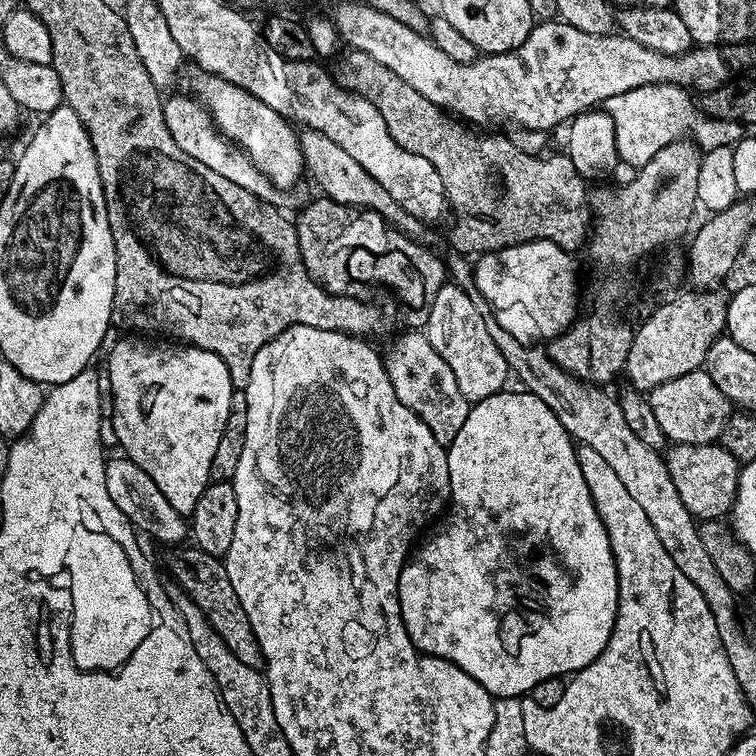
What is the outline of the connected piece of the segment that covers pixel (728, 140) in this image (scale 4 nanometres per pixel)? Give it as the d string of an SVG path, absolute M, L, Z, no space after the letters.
M676 84L638 86L634 90L626 90L626 94L614 94L614 98L610 98L606 102L606 111L608 117L614 122L616 149L621 160L637 166L645 164L650 162L650 158L654 158L654 154L658 154L658 150L662 150L662 146L670 146L670 142L681 138L691 138L704 150L717 148L718 146L731 148L732 145L740 141L742 135L741 124L729 120L715 120L713 116L705 116L698 107L694 96L692 100L692 96L693 93L689 89L679 88Z

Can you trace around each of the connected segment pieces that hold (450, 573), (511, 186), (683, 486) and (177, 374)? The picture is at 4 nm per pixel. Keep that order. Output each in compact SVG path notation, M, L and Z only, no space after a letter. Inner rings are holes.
M527 390L508 391L495 392L490 398L475 401L469 407L466 422L462 422L462 430L458 430L454 442L446 448L450 470L450 507L446 512L448 521L441 526L437 536L430 537L420 549L417 547L409 555L398 578L400 617L406 626L406 634L412 639L412 645L426 656L437 656L457 664L494 698L520 698L531 693L532 688L546 678L568 678L590 666L590 662L594 662L598 654L606 650L606 642L610 642L618 614L616 559L611 552L606 526L594 506L586 478L578 466L574 441L562 422L558 422L550 406L546 406L546 402Z
M348 50L345 53L345 56L337 62L336 68L334 67L336 83L342 88L347 88L349 92L356 92L358 95L366 97L370 102L374 102L374 106L378 106L378 114L382 114L382 119L386 122L386 130L390 130L390 138L394 138L394 142L398 142L398 146L402 146L410 154L422 154L422 158L426 158L426 162L430 162L434 166L434 170L438 170L438 174L442 178L442 186L448 195L448 207L451 215L456 215L452 220L452 229L448 232L448 240L456 247L453 249L457 253L469 254L468 252L476 252L475 254L483 254L497 252L514 244L530 242L531 240L549 240L557 244L562 250L573 254L579 253L580 247L580 251L585 247L586 241L590 236L590 225L592 223L592 211L588 208L590 188L584 179L580 177L578 170L574 170L574 162L569 156L566 154L548 156L549 154L534 155L523 153L522 150L518 150L517 146L512 145L509 137L504 134L503 136L479 136L476 133L479 131L475 127L469 126L467 123L457 119L455 115L441 110L434 102L430 102L430 98L422 98L422 94L418 94L418 90L414 90L414 86L402 82L402 78L398 78L398 74L394 74L394 70L389 70L386 66L382 66L382 62L377 62L375 58L370 58L370 54L355 50ZM488 168L493 168L500 175L500 192L494 185L488 184Z
M718 442L711 444L677 444L673 443L664 456L674 490L682 500L682 506L690 510L697 521L723 521L731 513L736 500L736 491L740 481L741 461L734 458ZM672 447L672 449L670 449Z
M132 338L136 340L120 340L108 352L108 384L112 387L112 428L116 431L116 440L124 447L123 455L133 460L139 468L146 470L150 478L154 478L154 486L162 490L162 495L174 510L190 514L194 506L198 506L198 498L208 489L212 480L210 462L214 462L214 450L218 450L218 438L222 438L222 430L226 426L226 418L230 418L232 393L230 370L226 370L226 362L218 358L218 354L210 354L210 350L196 348L192 344L183 342L161 342L156 338Z

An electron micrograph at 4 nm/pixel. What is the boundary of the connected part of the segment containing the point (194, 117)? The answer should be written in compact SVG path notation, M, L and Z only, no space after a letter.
M191 95L188 96L172 96L164 100L166 130L170 130L174 142L178 142L180 149L185 154L190 154L190 158L203 162L205 166L210 166L210 170L222 174L222 178L227 178L229 182L242 186L242 190L250 190L250 194L254 194L268 204L279 205L280 196L282 196L281 189L275 188L268 178L256 169L252 159L216 129L204 105Z

